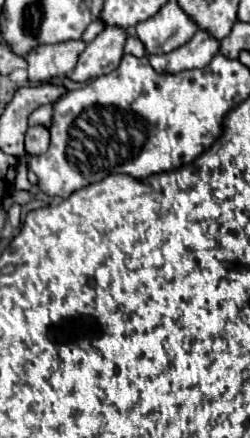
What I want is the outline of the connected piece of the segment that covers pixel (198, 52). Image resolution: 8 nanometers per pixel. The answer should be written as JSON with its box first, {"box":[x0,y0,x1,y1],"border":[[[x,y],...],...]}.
{"box":[149,30,219,74],"border":[[[199,30],[187,44],[175,48],[173,52],[149,58],[157,74],[177,74],[183,70],[207,66],[207,62],[211,62],[211,58],[217,52],[219,52],[219,42],[215,42],[215,38],[211,38],[207,32]]]}

